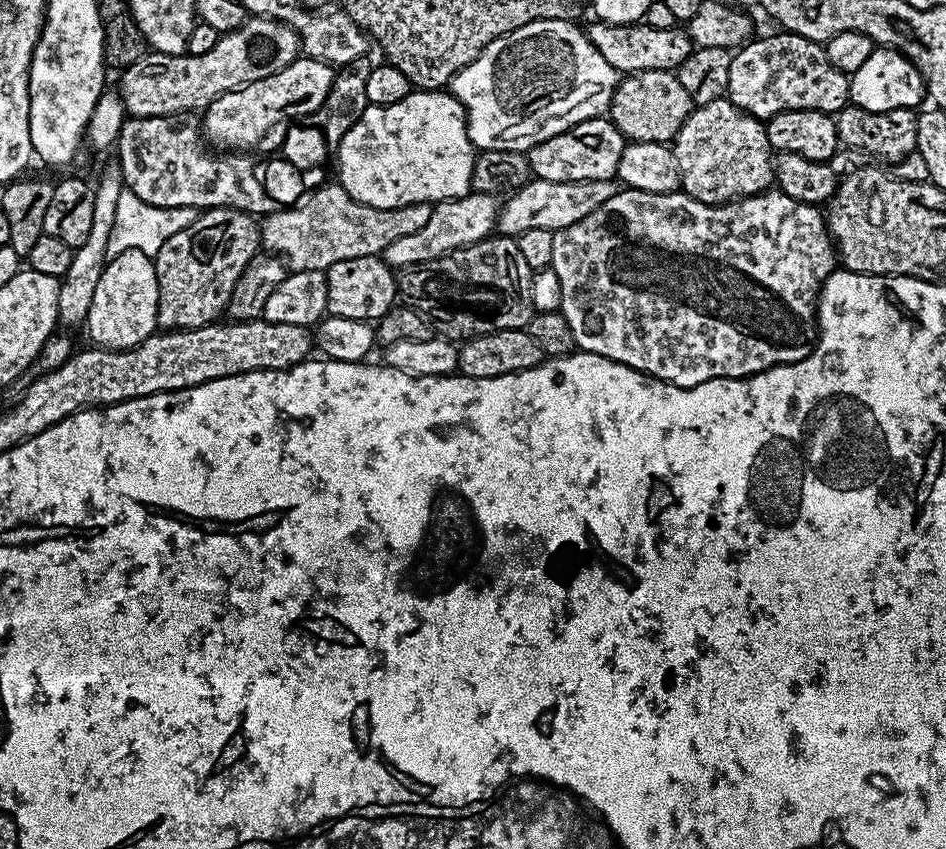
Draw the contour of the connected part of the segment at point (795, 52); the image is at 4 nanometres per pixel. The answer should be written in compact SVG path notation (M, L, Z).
M776 30L773 36L764 36L761 40L752 38L747 41L733 55L730 62L730 82L726 98L734 106L741 108L746 114L750 114L755 120L767 122L772 117L789 112L790 110L818 110L835 114L847 108L849 73L838 70L826 58L824 44L802 38L798 34L787 30Z

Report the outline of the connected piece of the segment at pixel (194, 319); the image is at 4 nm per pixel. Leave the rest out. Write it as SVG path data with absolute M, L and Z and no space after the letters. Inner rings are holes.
M209 208L201 211L186 230L178 230L174 238L166 238L154 261L158 286L157 329L183 330L201 328L219 321L225 315L230 298L249 262L261 251L260 230L249 213L234 208Z

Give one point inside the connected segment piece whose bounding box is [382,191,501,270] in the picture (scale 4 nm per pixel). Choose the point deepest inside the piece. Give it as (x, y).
(454, 224)

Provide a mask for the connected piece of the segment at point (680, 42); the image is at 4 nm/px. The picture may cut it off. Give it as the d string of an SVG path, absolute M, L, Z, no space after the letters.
M646 23L638 24L596 24L587 25L586 31L594 50L616 68L617 73L631 74L646 70L675 70L691 54L694 47L683 27L670 30L654 30L654 26Z

